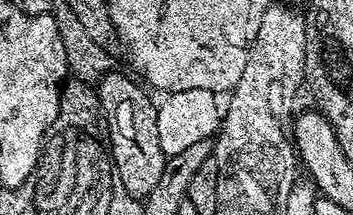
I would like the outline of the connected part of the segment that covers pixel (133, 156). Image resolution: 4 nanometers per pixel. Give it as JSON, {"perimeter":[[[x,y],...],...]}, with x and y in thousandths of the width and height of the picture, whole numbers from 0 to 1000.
{"perimeter":[[[323,321],[289,353],[269,405],[269,456],[286,474],[303,577],[303,679],[320,726],[326,786],[368,898],[408,916],[428,898],[428,879],[439,879],[450,823],[462,823],[473,735],[462,712],[462,674],[450,674],[448,484],[422,465],[425,428],[385,363],[363,367],[340,349],[337,330]]]}

